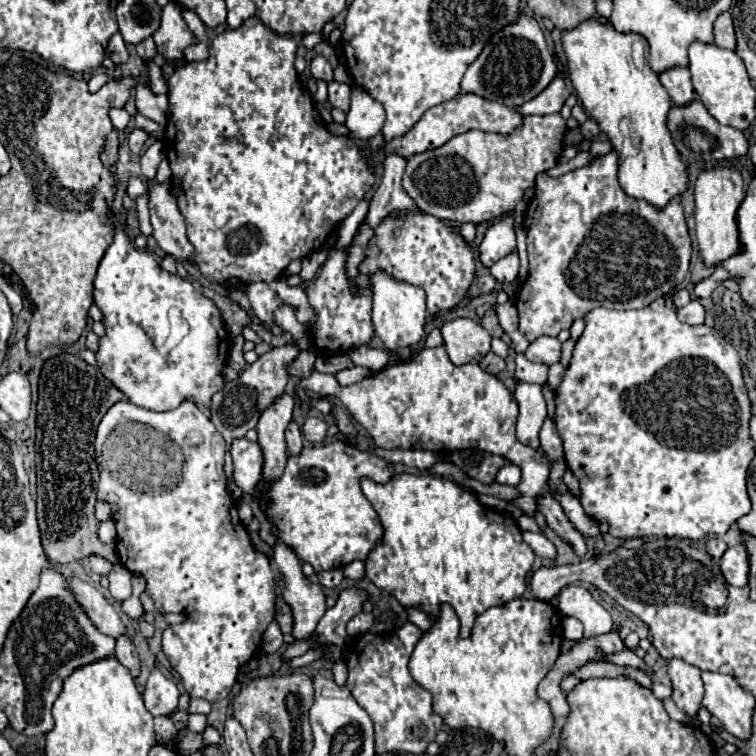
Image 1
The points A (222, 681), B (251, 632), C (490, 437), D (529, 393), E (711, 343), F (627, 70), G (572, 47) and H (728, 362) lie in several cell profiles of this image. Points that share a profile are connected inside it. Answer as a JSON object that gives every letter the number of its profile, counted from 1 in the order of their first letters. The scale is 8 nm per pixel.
{"A":1,"B":1,"C":2,"D":3,"E":4,"F":5,"G":5,"H":4}

